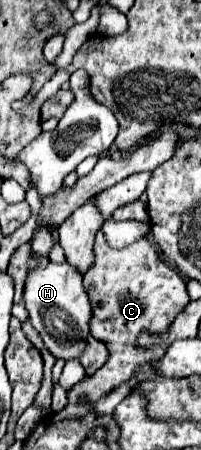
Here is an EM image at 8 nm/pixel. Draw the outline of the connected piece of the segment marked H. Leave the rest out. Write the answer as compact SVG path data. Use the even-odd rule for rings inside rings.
M48 262L42 268L30 270L26 280L24 306L30 314L32 326L38 330L54 358L72 360L82 354L82 348L86 348L86 336L90 336L92 304L86 296L82 274L74 266Z

